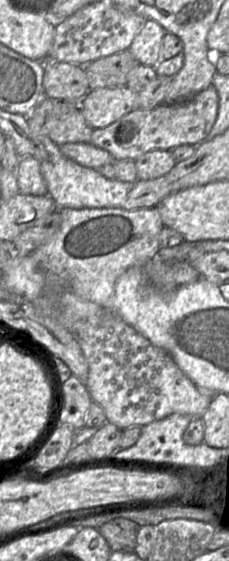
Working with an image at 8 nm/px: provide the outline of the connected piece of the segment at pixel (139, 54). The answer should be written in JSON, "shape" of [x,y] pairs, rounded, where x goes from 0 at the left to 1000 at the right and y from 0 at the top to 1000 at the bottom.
{"shape":[[[642,34],[559,89],[611,114],[677,119],[703,107],[703,82],[721,59],[721,52],[686,37]]]}

